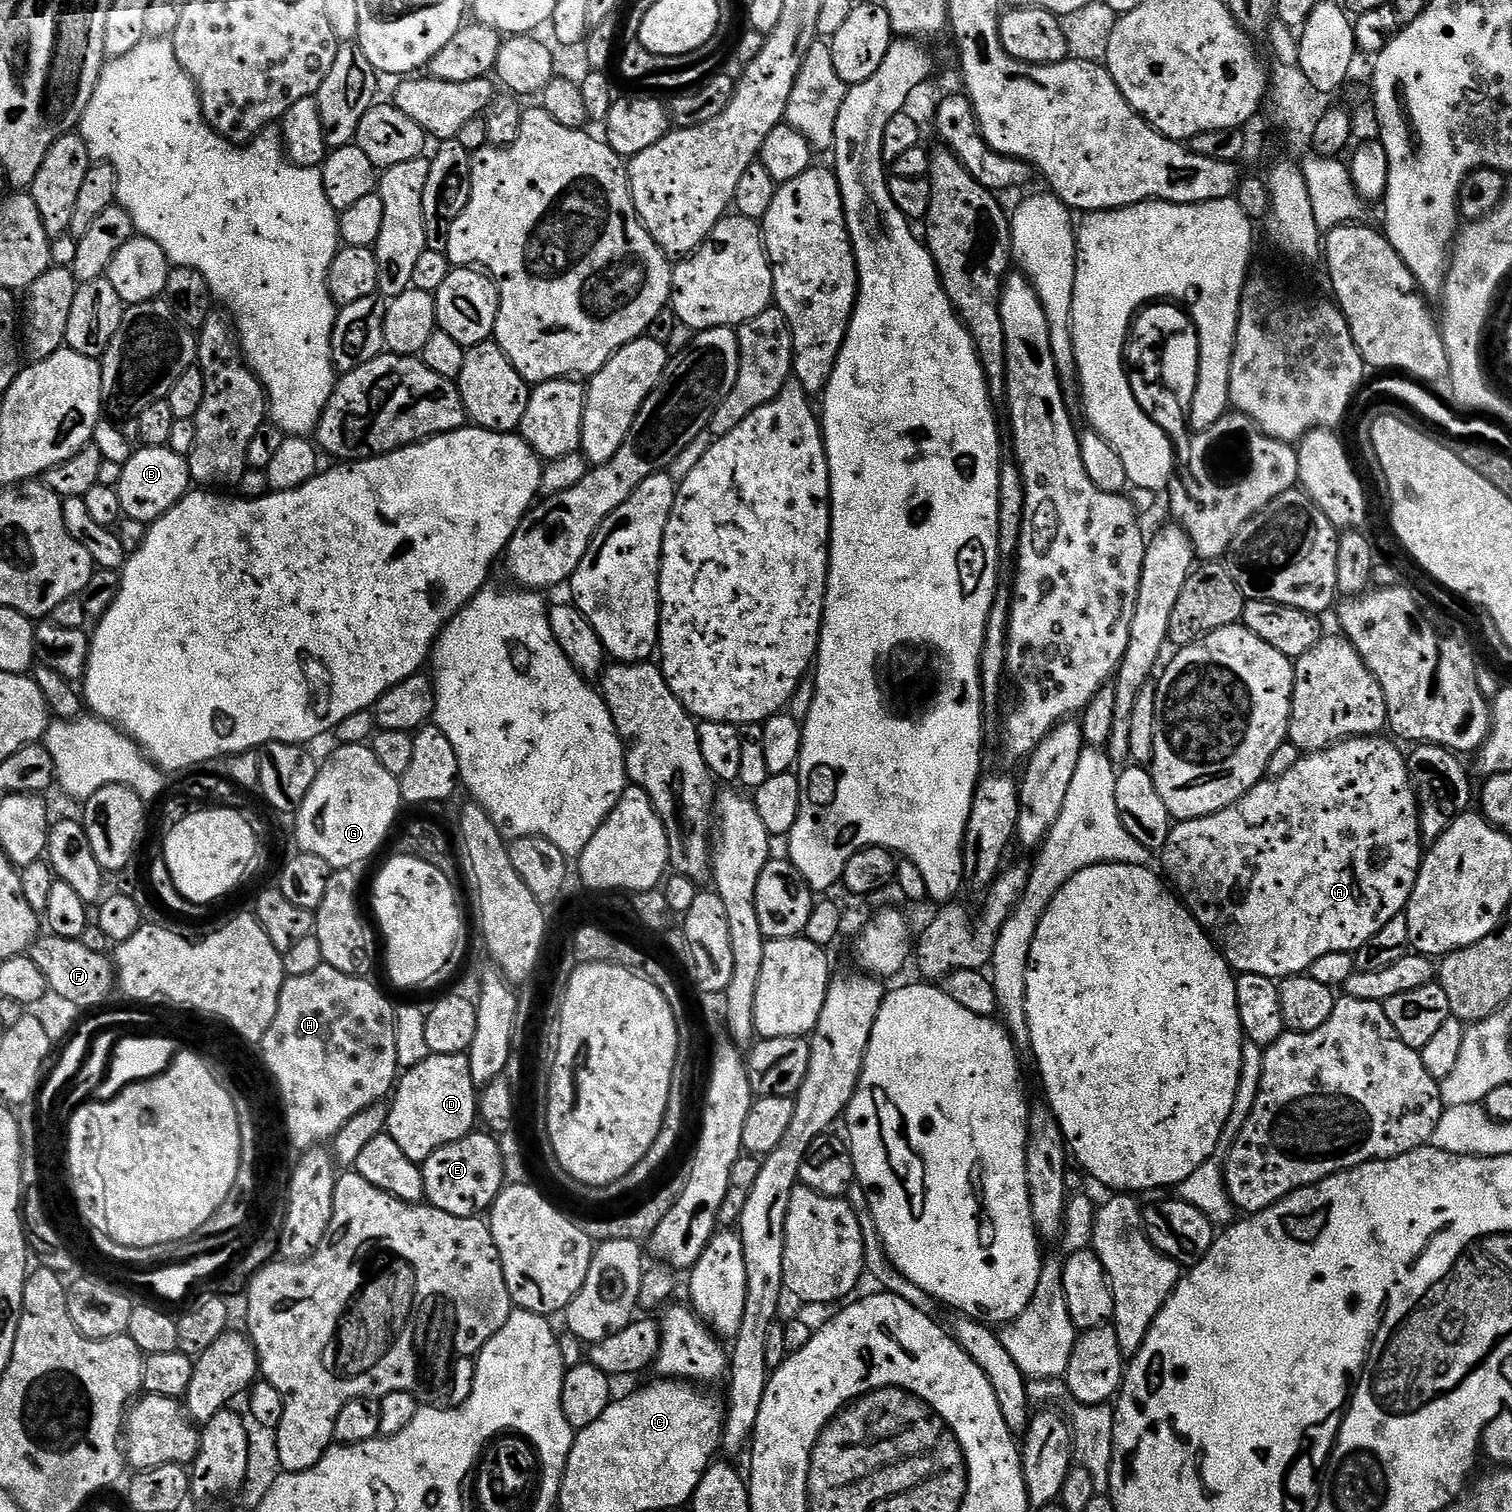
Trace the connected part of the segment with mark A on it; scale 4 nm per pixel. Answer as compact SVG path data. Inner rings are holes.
M1357 736L1333 744L1331 748L1301 755L1300 761L1290 766L1286 774L1261 779L1260 783L1255 784L1238 802L1209 816L1181 820L1173 827L1162 849L1165 872L1163 875L1184 907L1212 937L1229 968L1240 974L1262 974L1277 982L1285 976L1298 976L1307 973L1311 969L1308 967L1318 963L1323 956L1332 956L1335 952L1359 953L1368 941L1376 937L1378 930L1386 926L1386 922L1390 922L1407 909L1412 888L1416 885L1416 876L1420 873L1422 859L1420 809L1414 784L1410 779L1409 761L1391 744L1391 739L1380 739L1384 738Z

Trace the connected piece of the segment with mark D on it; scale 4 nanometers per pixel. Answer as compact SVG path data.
M425 1055L419 1062L413 1063L408 1073L399 1077L394 1088L394 1095L388 1104L388 1123L386 1134L398 1142L402 1154L413 1160L415 1164L423 1165L424 1161L447 1144L458 1142L467 1136L478 1124L478 1085L470 1078L471 1059L467 1055L433 1056Z

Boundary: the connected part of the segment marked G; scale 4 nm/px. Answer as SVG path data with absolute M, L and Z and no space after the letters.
M367 743L348 744L333 754L325 768L323 765L322 770L317 771L307 803L324 808L315 855L321 856L334 870L352 870L357 867L355 864L370 859L387 842L396 824L396 815L402 809L400 781L378 762Z

